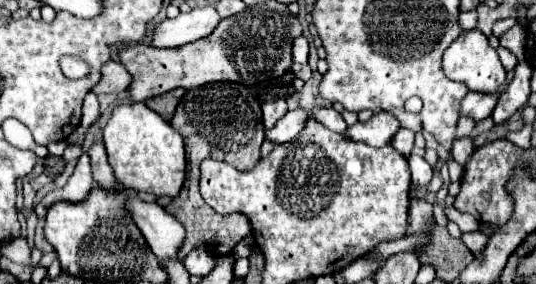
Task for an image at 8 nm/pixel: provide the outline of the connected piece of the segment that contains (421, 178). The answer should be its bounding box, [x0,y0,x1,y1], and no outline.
[410,156,432,186]

